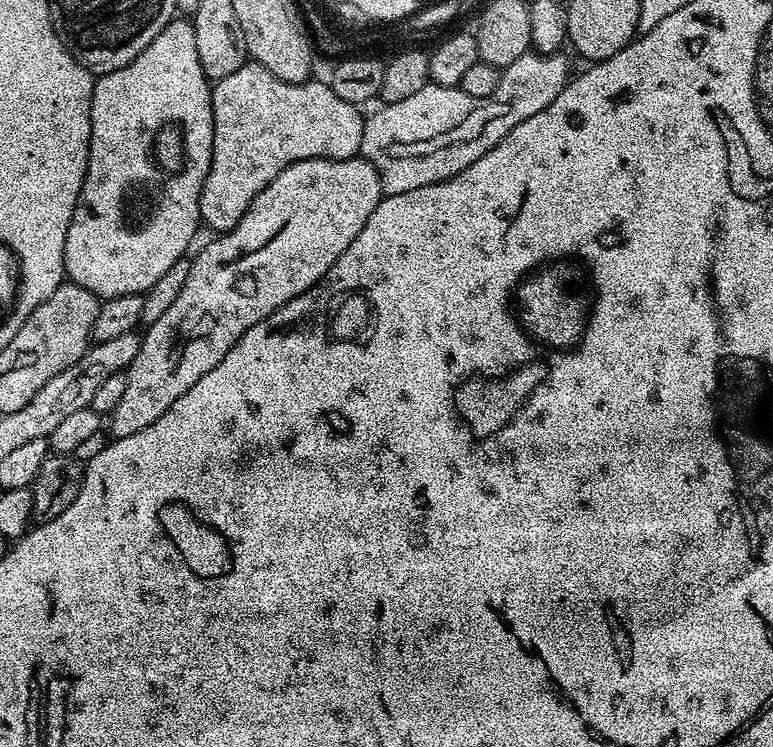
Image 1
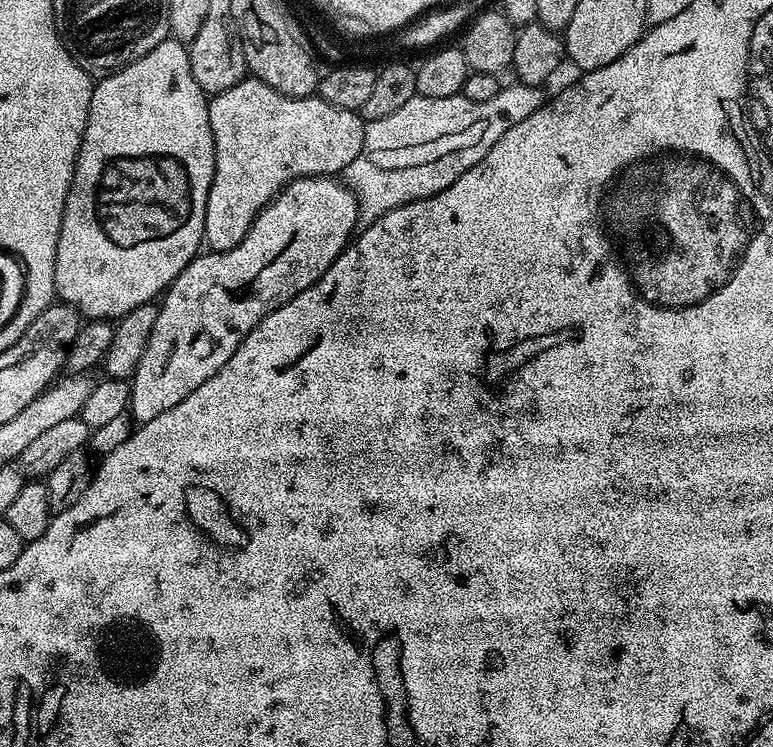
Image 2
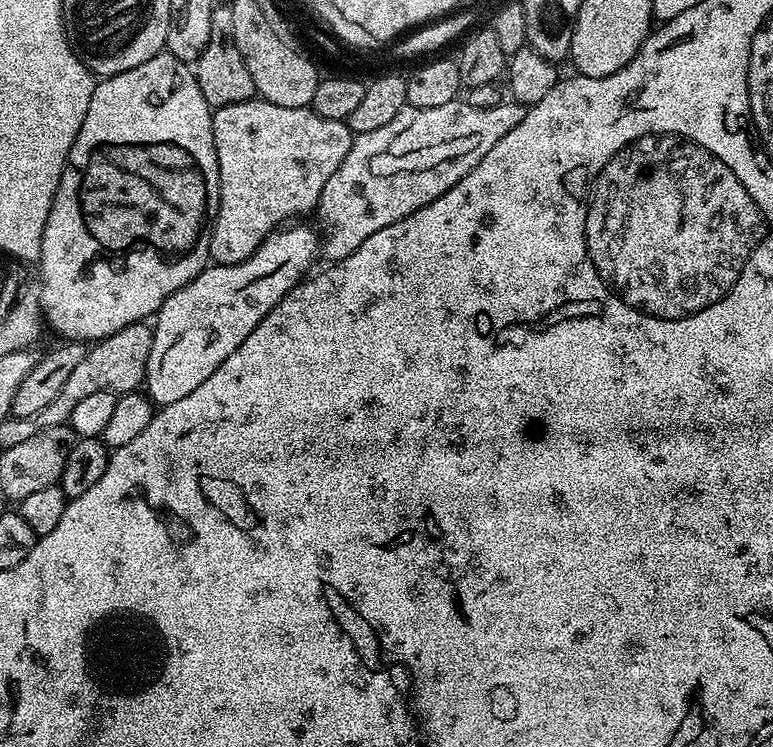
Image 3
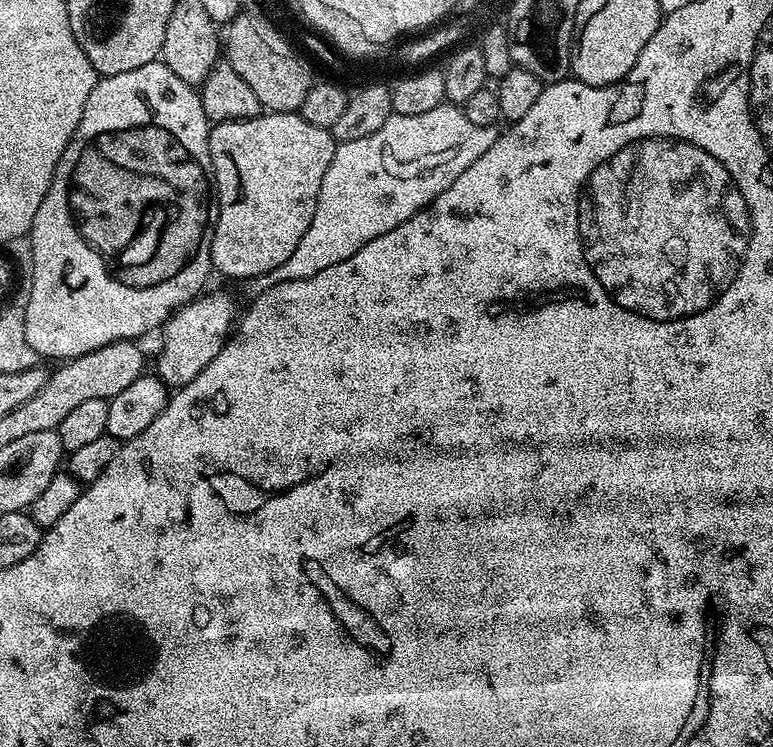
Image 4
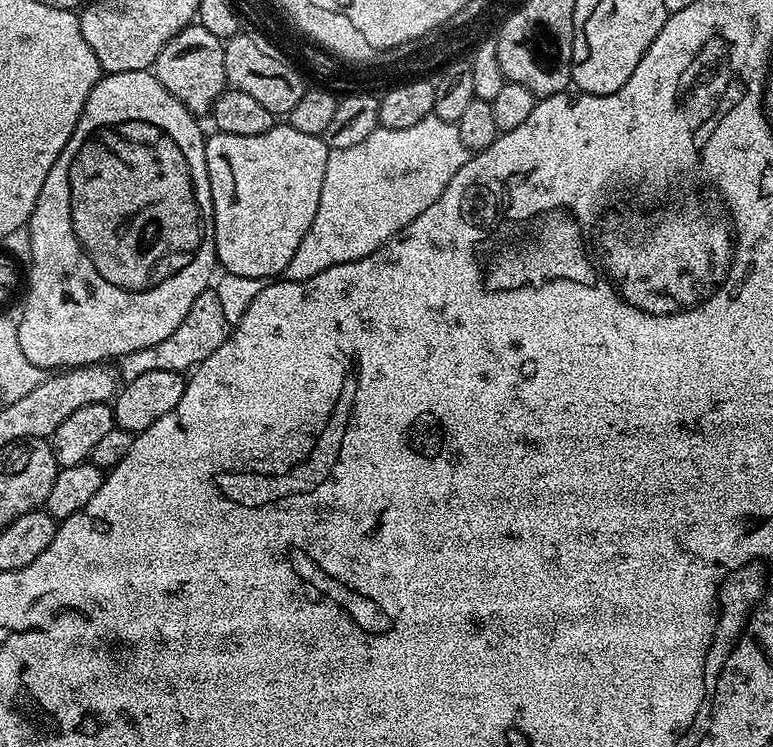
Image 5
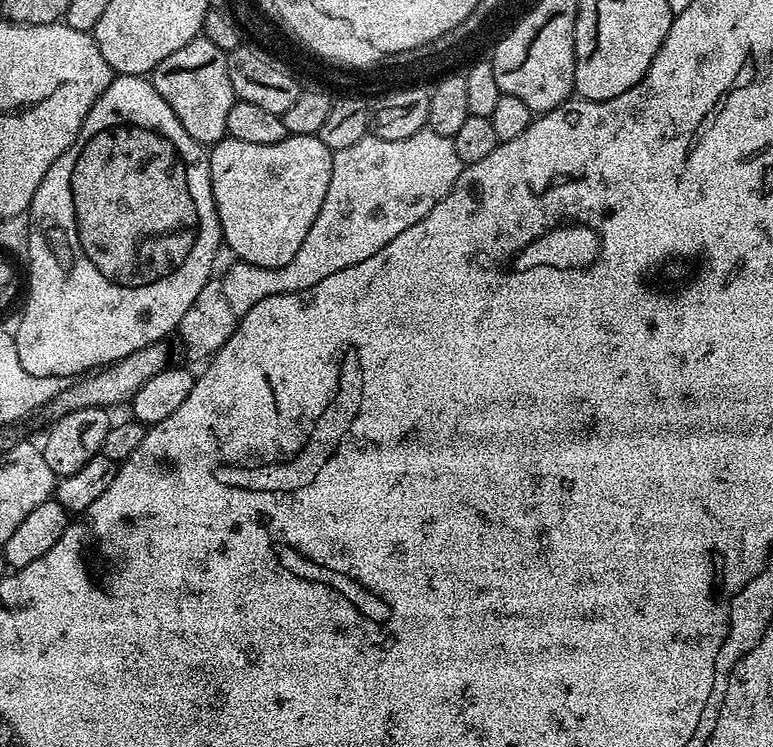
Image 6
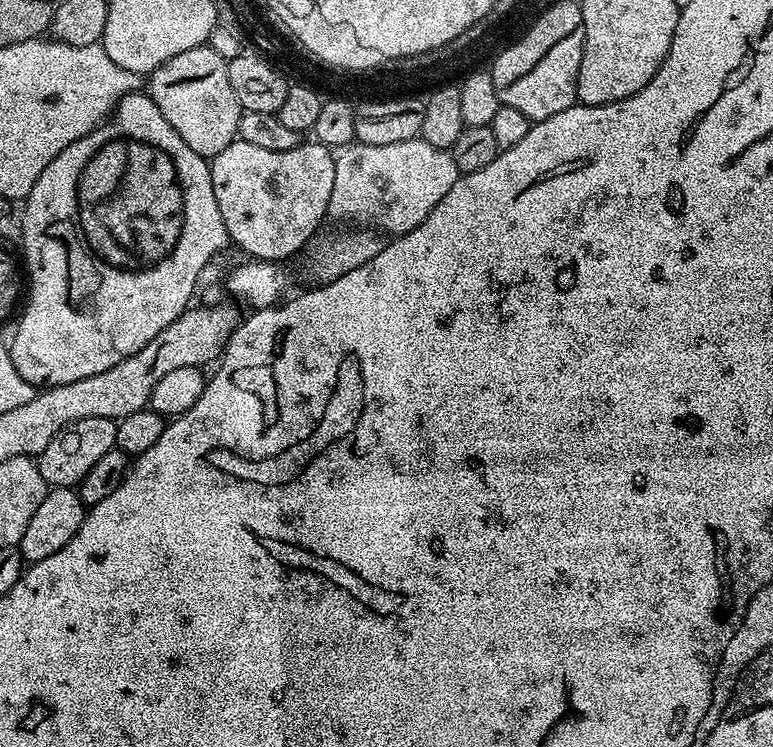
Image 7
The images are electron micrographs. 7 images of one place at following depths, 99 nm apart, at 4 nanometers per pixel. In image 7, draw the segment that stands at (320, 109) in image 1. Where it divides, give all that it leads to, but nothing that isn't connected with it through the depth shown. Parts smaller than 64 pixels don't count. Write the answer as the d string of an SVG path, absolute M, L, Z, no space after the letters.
M236 139L226 146L222 154L211 157L214 198L218 198L218 210L222 210L222 222L226 222L228 239L237 244L248 258L288 262L295 252L308 244L308 239L320 228L328 216L330 190L334 190L334 166L336 156L324 142L302 142L294 150L262 150L245 140Z

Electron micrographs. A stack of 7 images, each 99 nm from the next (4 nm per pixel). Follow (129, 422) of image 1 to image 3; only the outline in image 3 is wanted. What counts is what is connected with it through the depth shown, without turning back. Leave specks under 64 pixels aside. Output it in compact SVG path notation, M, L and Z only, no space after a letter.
M292 222L270 233L242 262L204 267L182 290L174 290L162 302L151 325L152 345L143 382L153 405L179 402L198 390L250 338L254 326L309 275L308 267L318 256L322 240L318 232L316 236L314 229L300 223L304 222Z

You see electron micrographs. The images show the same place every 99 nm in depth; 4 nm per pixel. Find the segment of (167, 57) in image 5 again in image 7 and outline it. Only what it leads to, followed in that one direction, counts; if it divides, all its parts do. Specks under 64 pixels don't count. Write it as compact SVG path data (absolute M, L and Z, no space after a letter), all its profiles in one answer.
M200 45L168 59L149 75L148 80L151 81L147 91L153 102L158 106L158 110L162 110L166 122L174 126L178 138L182 138L182 142L186 142L186 146L190 146L194 154L205 158L217 156L222 154L222 150L226 150L226 146L230 146L238 139L242 109L234 94L234 86L230 86L228 63L208 45Z

